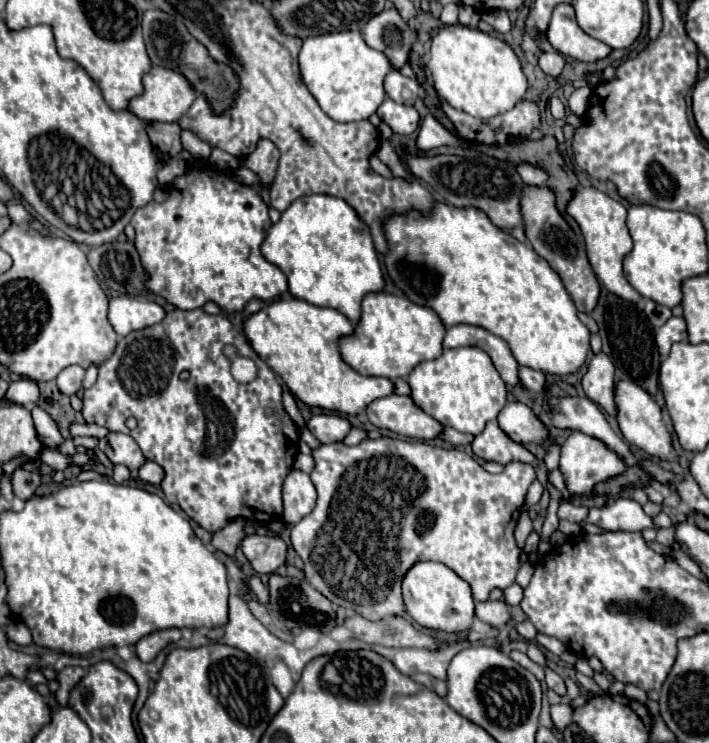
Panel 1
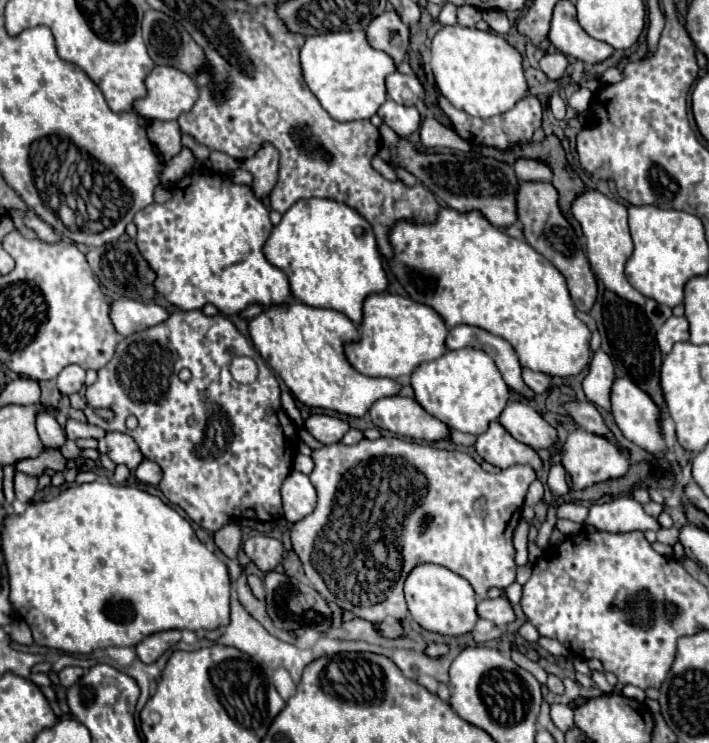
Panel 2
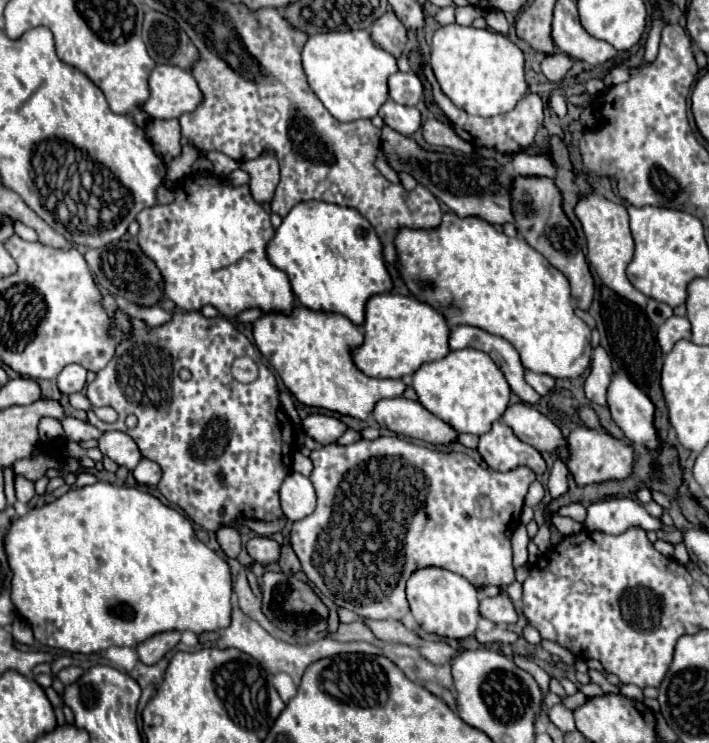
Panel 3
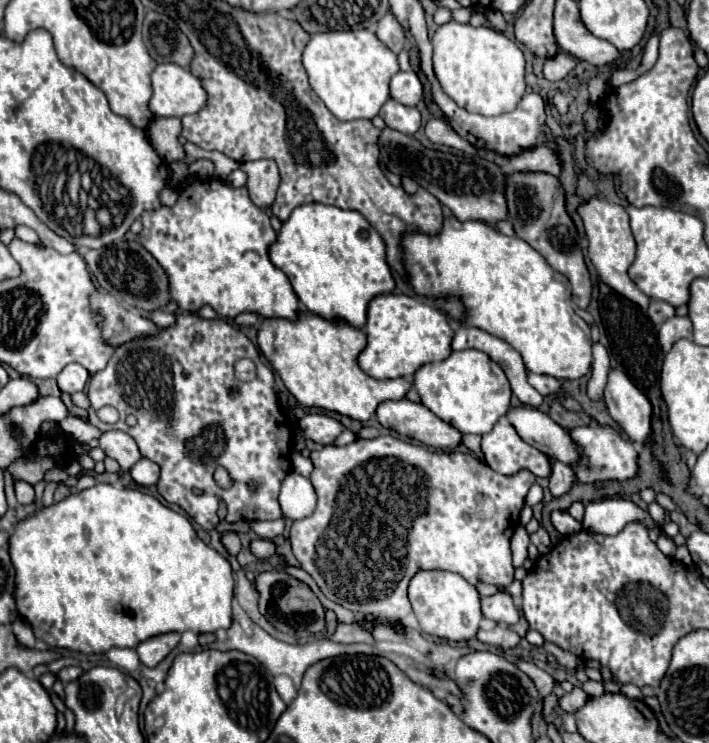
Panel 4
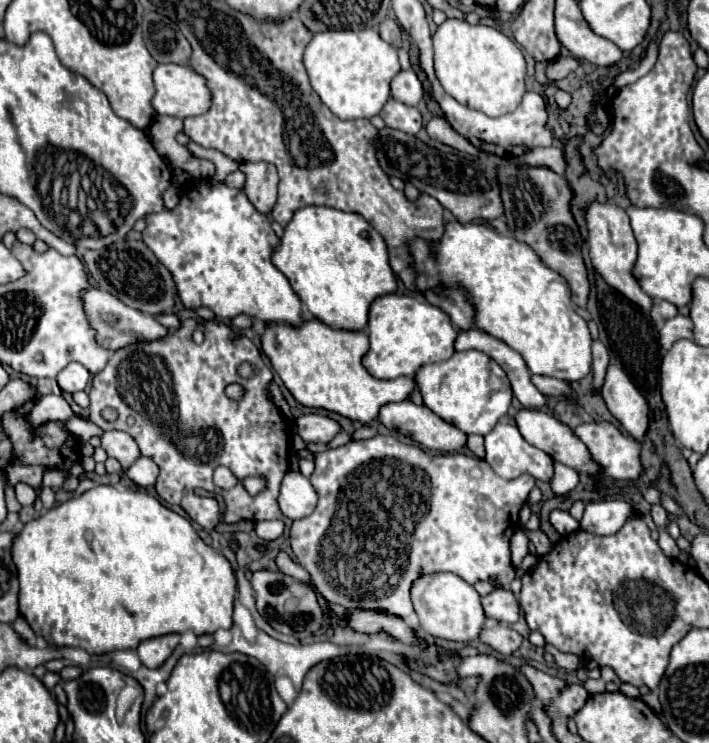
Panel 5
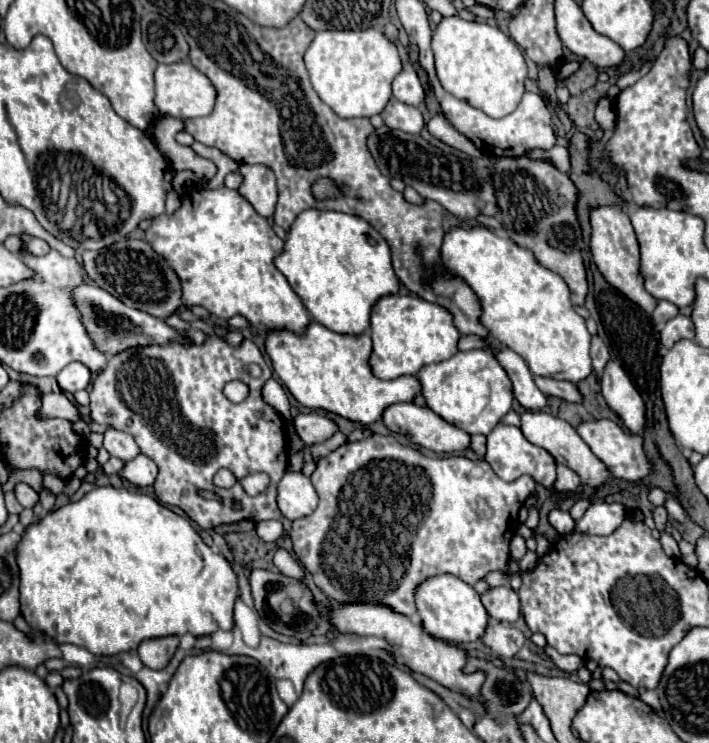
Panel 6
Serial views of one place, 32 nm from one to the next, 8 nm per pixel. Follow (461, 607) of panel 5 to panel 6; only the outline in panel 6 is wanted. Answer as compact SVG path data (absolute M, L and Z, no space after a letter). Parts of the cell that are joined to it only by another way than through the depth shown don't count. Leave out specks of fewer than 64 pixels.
M448 574L432 576L432 580L420 584L420 588L416 590L416 608L428 634L456 644L470 644L480 640L490 620L484 604L480 602L480 594L460 578Z

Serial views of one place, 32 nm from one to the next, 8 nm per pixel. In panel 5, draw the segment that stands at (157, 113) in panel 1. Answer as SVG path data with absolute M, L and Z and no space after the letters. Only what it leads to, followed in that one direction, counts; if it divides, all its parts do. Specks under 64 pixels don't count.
M158 64L158 68L154 70L154 88L156 94L152 98L152 106L158 114L188 118L200 116L208 112L212 106L212 92L208 88L206 78L192 70L190 64Z

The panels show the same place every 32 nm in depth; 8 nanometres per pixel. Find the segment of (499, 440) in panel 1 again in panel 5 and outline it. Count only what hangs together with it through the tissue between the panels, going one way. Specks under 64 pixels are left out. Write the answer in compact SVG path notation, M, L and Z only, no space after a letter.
M504 418L494 426L494 430L490 434L484 436L484 448L486 448L484 460L492 466L492 470L498 476L502 476L506 480L514 480L520 474L530 474L542 482L552 482L552 478L554 478L554 460L544 450L528 444L524 440L524 436L520 434L520 430L512 424L508 424Z

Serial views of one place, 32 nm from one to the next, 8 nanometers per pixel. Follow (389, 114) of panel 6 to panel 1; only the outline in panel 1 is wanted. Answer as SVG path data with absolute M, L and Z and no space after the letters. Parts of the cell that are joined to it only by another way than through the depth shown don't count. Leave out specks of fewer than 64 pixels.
M388 98L380 104L376 114L382 118L382 122L386 122L394 130L394 134L400 134L400 136L412 134L420 122L420 116L414 106L396 104L394 100L388 100Z

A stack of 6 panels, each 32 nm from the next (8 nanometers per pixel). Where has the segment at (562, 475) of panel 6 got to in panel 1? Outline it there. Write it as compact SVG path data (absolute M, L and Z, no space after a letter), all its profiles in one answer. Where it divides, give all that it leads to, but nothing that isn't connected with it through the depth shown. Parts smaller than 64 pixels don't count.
M560 468L552 470L552 474L550 474L550 484L552 484L556 490L560 490L564 500L569 500L570 493L568 490L566 490L566 484L564 484L564 476L562 476Z

